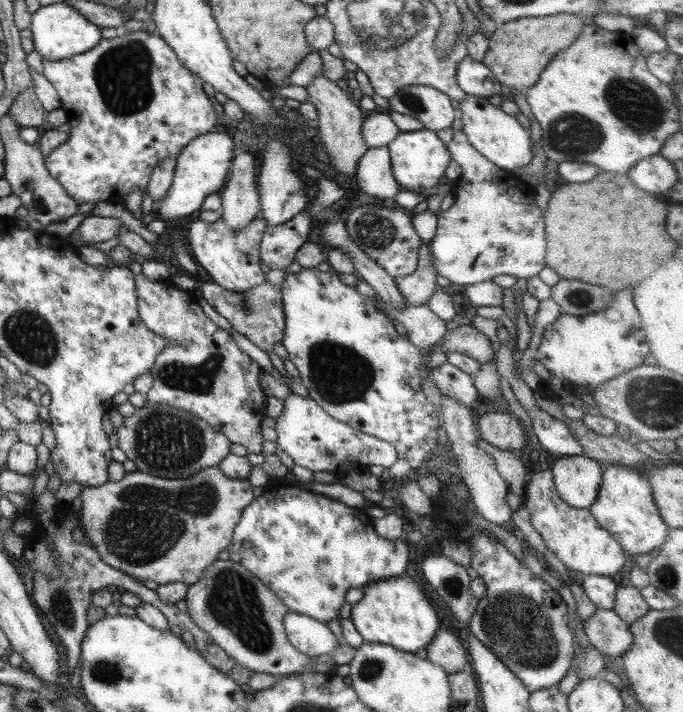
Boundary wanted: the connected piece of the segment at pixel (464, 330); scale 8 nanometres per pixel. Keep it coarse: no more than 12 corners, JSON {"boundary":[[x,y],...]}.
{"boundary":[[460,325],[438,352],[461,352],[480,364],[493,358],[492,341],[474,325]]}

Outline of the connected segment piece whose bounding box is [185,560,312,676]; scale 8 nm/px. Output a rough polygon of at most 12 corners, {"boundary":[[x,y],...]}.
{"boundary":[[216,560],[188,614],[238,664],[288,676],[312,657],[289,608],[247,568]]}

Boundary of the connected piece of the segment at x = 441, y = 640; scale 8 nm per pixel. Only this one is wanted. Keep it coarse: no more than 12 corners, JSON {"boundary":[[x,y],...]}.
{"boundary":[[438,630],[426,649],[427,659],[448,674],[469,668],[465,645]]}

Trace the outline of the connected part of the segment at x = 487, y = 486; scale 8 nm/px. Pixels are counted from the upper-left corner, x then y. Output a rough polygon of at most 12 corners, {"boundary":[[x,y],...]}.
{"boundary":[[441,396],[445,430],[469,496],[517,533],[497,464],[476,446],[471,407]]}

